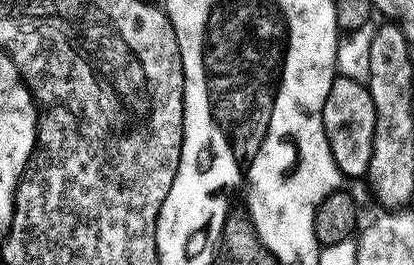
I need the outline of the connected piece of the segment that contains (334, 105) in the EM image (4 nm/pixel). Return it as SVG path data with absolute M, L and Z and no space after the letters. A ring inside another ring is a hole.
M340 75L334 76L331 91L327 91L327 99L323 103L321 118L333 162L342 178L364 178L369 171L375 139L375 103L369 94L368 84Z

